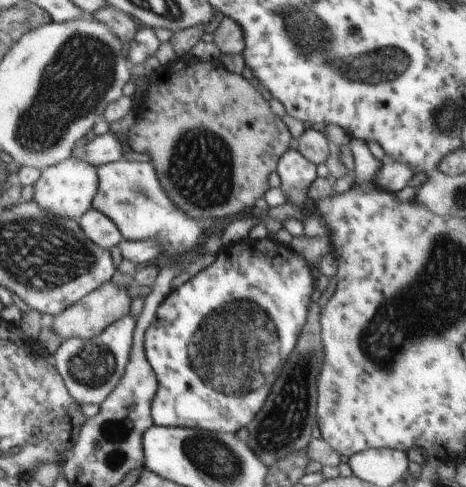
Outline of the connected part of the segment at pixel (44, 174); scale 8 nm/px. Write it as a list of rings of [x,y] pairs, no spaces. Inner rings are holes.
[[[70,156],[66,161],[41,170],[34,184],[33,200],[45,213],[78,222],[92,207],[98,194],[99,175],[95,166]]]

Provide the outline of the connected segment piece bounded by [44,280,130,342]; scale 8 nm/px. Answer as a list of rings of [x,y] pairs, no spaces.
[[[110,280],[103,282],[98,289],[63,310],[58,316],[45,319],[44,325],[50,325],[60,335],[62,342],[71,338],[89,339],[100,334],[107,326],[119,321],[122,317],[126,317],[126,314],[130,314],[128,289]]]

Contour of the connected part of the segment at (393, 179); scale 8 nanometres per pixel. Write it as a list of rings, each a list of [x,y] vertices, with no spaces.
[[[386,155],[381,169],[373,176],[371,184],[376,191],[395,193],[407,186],[413,175],[414,172],[408,165],[393,161]]]

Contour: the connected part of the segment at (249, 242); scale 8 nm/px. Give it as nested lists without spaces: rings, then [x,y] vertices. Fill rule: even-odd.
[[[248,236],[238,242],[222,245],[212,264],[198,272],[182,286],[173,289],[166,296],[157,308],[155,321],[145,330],[143,347],[147,361],[157,378],[157,389],[150,403],[153,424],[161,427],[182,427],[208,432],[244,430],[244,426],[248,426],[248,423],[258,414],[258,411],[266,402],[268,394],[271,393],[273,382],[278,378],[285,360],[295,349],[298,342],[297,338],[300,336],[304,322],[306,322],[306,312],[308,312],[308,306],[310,306],[310,295],[315,288],[315,280],[316,273],[301,255],[293,251],[289,244],[281,245],[269,236],[263,239],[251,239]],[[216,378],[220,378],[222,386],[216,386]]]

